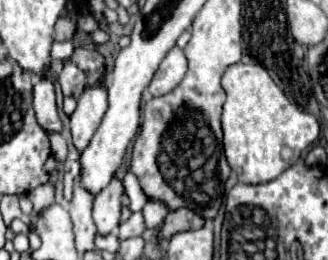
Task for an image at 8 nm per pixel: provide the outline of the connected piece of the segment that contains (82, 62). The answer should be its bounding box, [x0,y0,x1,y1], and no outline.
[72,47,104,85]

